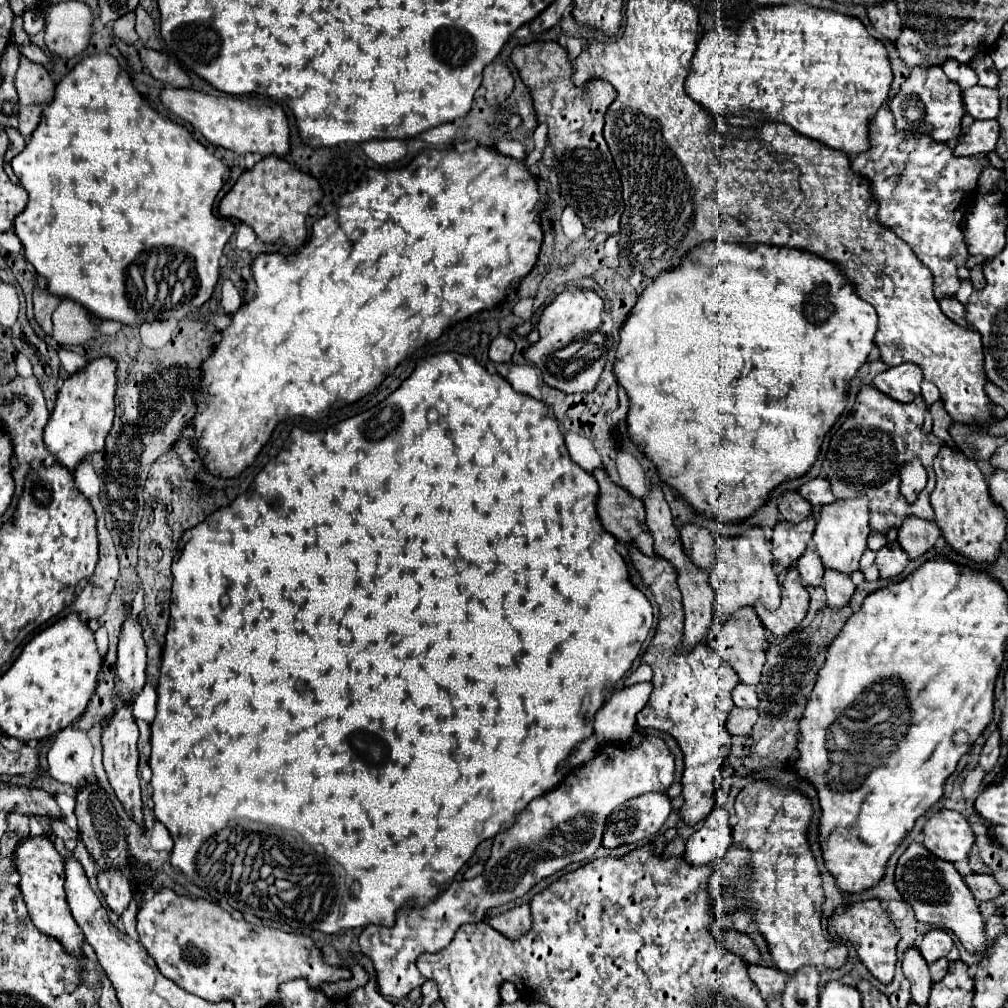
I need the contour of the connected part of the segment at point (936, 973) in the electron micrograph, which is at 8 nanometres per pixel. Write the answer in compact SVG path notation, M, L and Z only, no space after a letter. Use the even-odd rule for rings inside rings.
M947 958L933 962L933 964L929 966L929 970L931 970L931 980L933 980L933 982L939 982L939 980L947 974L947 966L949 966Z

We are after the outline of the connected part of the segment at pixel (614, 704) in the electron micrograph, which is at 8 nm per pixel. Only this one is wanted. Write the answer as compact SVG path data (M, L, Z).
M651 682L635 684L615 692L595 714L595 736L599 744L625 744L635 730L635 716L647 704Z

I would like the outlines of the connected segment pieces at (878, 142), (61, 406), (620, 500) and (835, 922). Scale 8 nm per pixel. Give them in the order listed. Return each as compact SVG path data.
M881 106L871 122L871 148L857 154L851 160L853 172L865 176L871 184L871 196L877 202L877 222L891 232L895 232L903 242L911 246L915 256L931 270L933 274L933 294L937 300L951 296L959 290L957 268L965 266L969 256L963 236L963 220L969 208L969 202L975 198L977 180L985 164L969 162L967 158L955 158L953 150L947 144L935 142L931 136L915 132L899 132L895 128L895 118L887 106Z
M97 358L85 364L79 372L71 374L57 392L57 404L53 416L45 428L47 450L57 456L57 460L75 470L75 466L85 460L85 456L103 450L105 438L111 430L115 392L117 392L117 362L111 358Z
M595 472L593 474L597 484L599 484L599 518L603 522L603 528L613 534L619 542L623 542L625 546L635 546L639 548L645 556L651 556L653 552L653 538L651 538L651 532L645 524L645 506L641 500L637 500L631 492L627 492L625 488L613 484L607 476L607 472Z
M865 900L849 906L847 910L841 910L830 920L829 933L833 940L851 942L853 948L857 950L859 960L867 966L867 970L881 982L889 984L893 980L895 972L895 962L897 962L897 942L899 942L899 932L895 924L891 922L889 914L881 908L879 900Z

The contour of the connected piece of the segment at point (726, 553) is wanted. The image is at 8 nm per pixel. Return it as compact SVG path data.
M749 528L741 538L715 540L715 566L711 570L711 586L715 590L715 622L727 622L741 608L755 608L757 604L767 610L779 608L781 588L773 574L771 542L765 540L761 528Z

